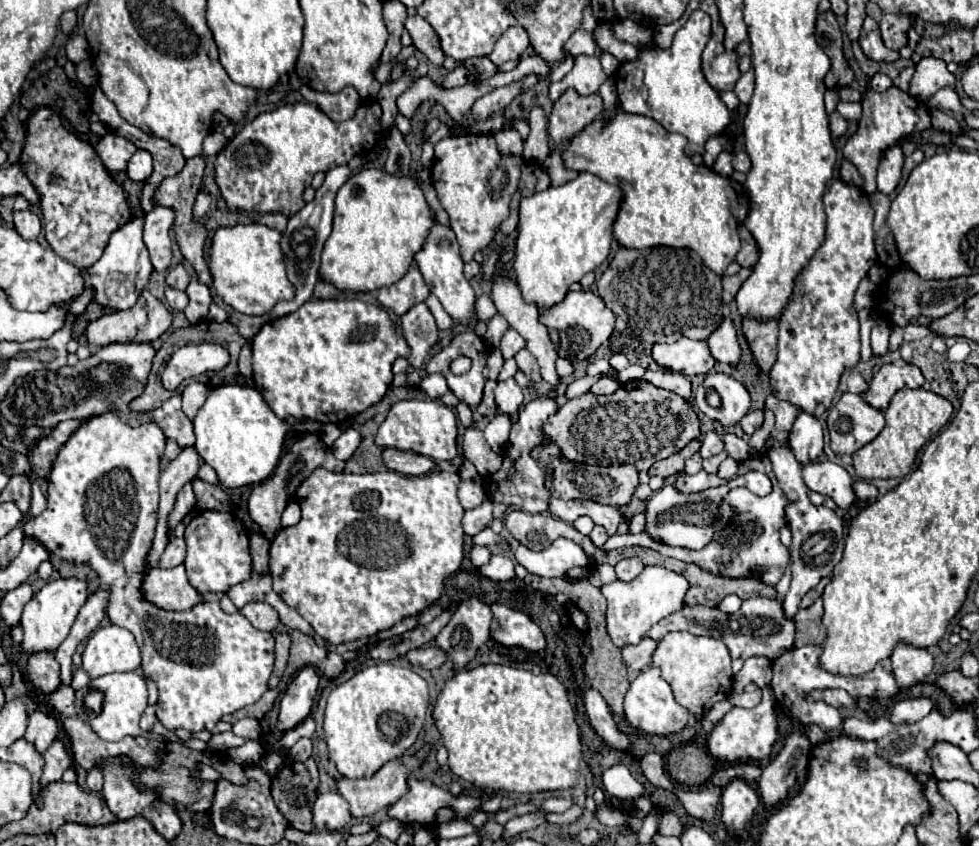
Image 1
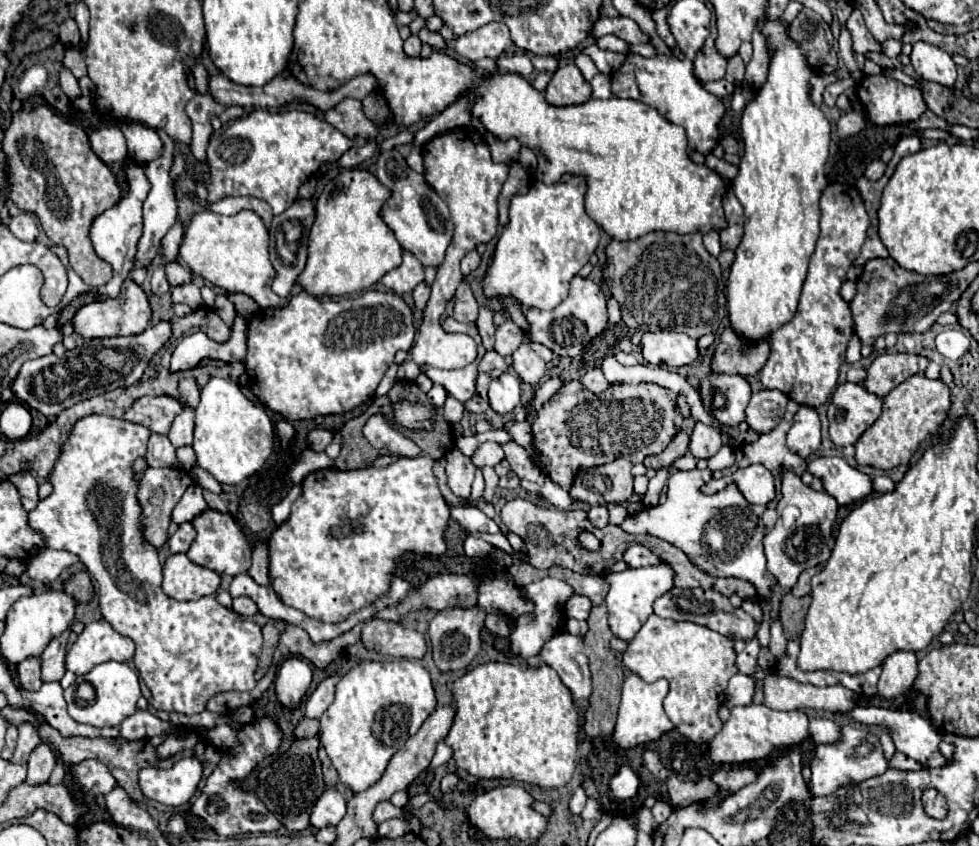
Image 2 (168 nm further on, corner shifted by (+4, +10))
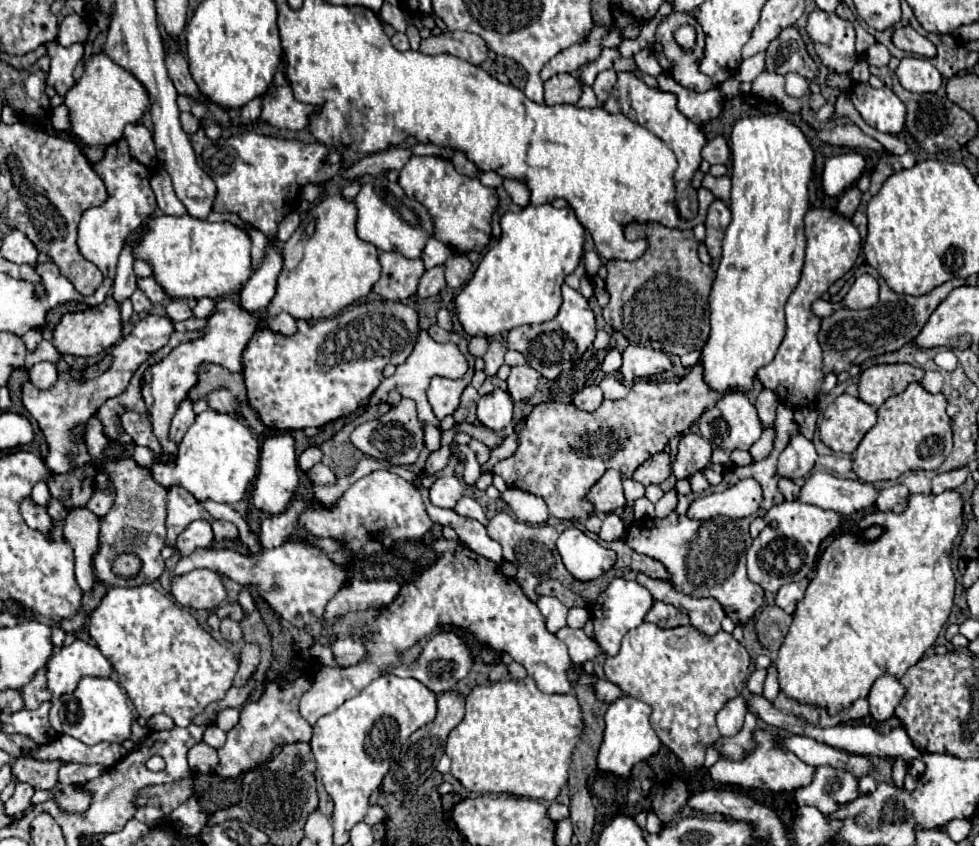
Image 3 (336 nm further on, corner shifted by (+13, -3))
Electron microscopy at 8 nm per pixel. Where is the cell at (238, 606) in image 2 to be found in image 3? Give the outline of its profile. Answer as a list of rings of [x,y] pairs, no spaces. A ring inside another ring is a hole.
[[[224,618],[224,620],[222,620],[222,624],[220,624],[220,632],[222,632],[224,640],[228,640],[228,642],[238,642],[238,640],[242,640],[240,624],[234,622],[234,620],[230,620],[230,618]]]

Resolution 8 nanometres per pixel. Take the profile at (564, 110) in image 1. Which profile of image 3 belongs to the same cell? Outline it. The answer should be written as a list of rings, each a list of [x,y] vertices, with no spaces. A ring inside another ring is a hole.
[[[556,74],[544,82],[544,100],[548,106],[576,104],[580,92],[582,92],[582,84],[572,74]]]

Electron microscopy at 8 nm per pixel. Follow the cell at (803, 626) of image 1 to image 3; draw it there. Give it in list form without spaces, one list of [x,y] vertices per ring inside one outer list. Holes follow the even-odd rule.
[[[764,606],[764,610],[760,612],[756,620],[756,634],[758,634],[760,644],[770,654],[776,654],[778,648],[782,646],[790,622],[792,622],[792,616],[786,614],[778,606]]]

